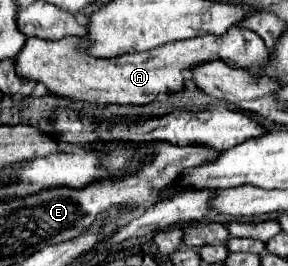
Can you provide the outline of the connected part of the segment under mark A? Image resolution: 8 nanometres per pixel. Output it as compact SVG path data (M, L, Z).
M241 26L229 28L229 32L225 36L199 36L197 40L181 40L177 44L165 44L165 46L149 50L149 52L137 52L137 54L115 56L115 58L89 56L83 46L89 46L89 42L83 38L77 38L77 36L69 36L69 38L57 40L57 42L27 38L25 46L17 54L17 74L23 78L37 80L37 82L45 84L53 94L59 94L59 96L65 96L71 100L83 100L83 102L93 102L93 104L149 104L149 102L157 100L157 94L171 96L171 94L183 92L185 90L183 72L187 72L199 64L205 64L211 60L221 60L227 66L249 70L249 68L265 66L265 60L269 58L269 52L267 52L261 36L257 36L255 32L241 28Z

